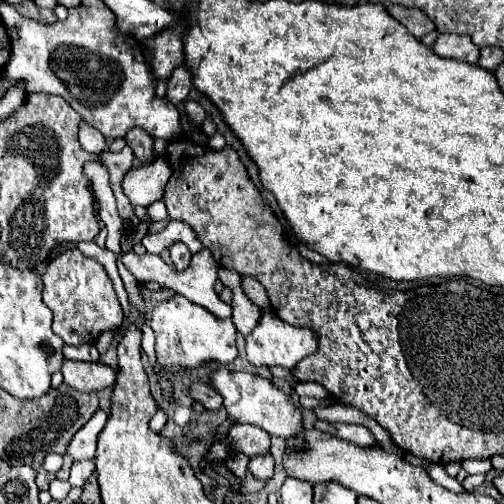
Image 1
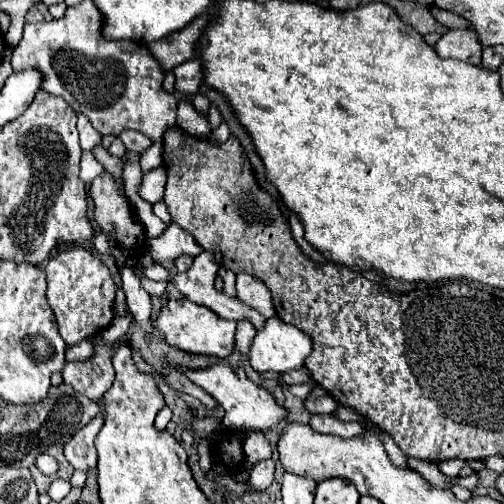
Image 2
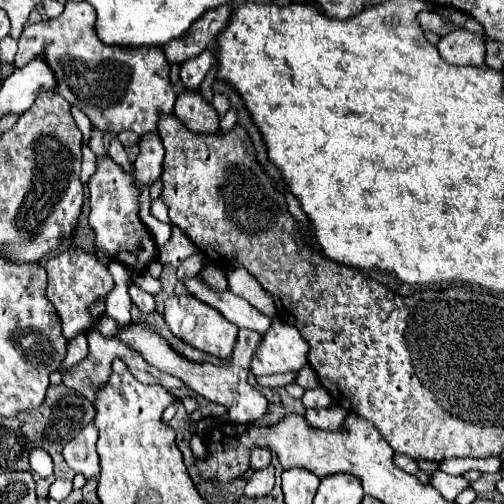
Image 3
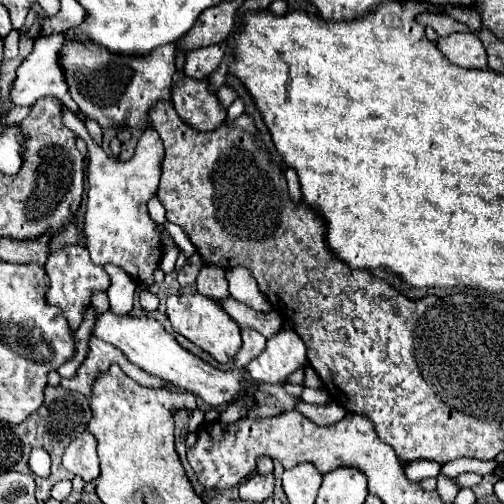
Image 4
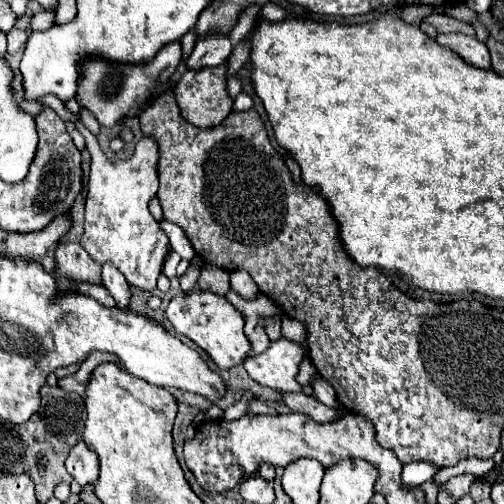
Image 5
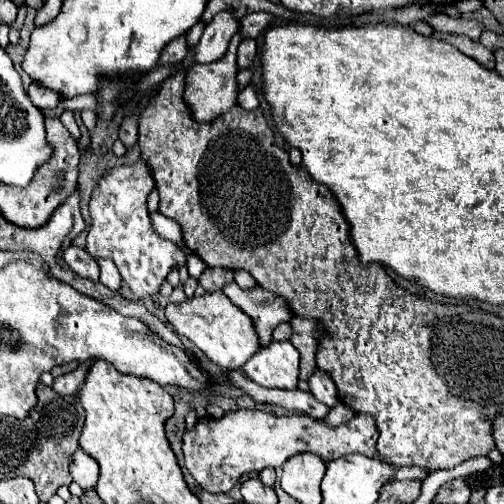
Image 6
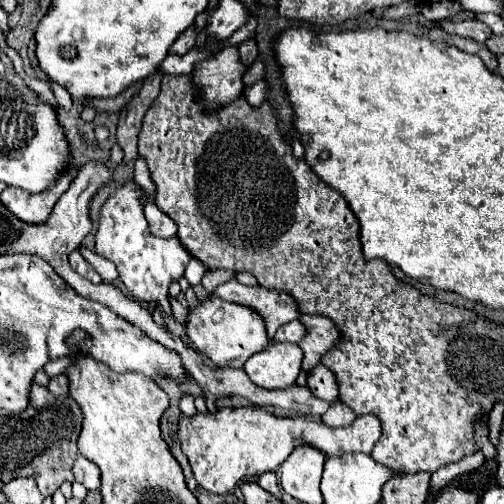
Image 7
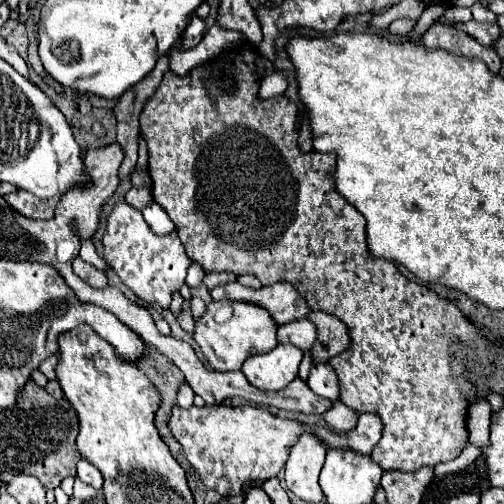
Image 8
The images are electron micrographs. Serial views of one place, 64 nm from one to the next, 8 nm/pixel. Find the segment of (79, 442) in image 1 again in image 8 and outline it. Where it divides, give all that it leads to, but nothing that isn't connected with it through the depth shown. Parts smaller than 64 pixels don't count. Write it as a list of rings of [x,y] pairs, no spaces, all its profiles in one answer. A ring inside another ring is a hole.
[[[82,458],[82,460],[76,464],[76,472],[78,472],[78,478],[80,478],[82,482],[90,484],[90,486],[96,488],[96,490],[102,488],[102,474],[100,474],[100,470],[98,470],[96,466],[92,466],[88,460]]]

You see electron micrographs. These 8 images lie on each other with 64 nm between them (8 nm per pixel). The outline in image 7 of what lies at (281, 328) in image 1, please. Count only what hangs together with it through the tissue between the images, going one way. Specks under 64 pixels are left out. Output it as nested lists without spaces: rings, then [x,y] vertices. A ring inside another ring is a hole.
[[[270,342],[260,354],[250,356],[244,364],[246,374],[252,382],[262,388],[288,388],[300,374],[302,350],[298,344]]]

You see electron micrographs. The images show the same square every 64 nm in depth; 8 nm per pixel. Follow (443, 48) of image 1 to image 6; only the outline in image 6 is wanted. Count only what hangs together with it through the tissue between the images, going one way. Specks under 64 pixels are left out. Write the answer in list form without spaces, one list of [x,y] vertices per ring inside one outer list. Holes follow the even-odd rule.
[[[434,32],[434,36],[440,38],[440,40],[444,40],[444,42],[448,42],[448,44],[452,44],[452,46],[456,46],[462,54],[474,58],[474,60],[476,60],[478,64],[482,64],[484,68],[488,68],[488,70],[494,68],[494,56],[492,56],[492,50],[484,48],[480,42],[474,42],[474,40],[470,40],[468,36],[442,34],[442,32]]]

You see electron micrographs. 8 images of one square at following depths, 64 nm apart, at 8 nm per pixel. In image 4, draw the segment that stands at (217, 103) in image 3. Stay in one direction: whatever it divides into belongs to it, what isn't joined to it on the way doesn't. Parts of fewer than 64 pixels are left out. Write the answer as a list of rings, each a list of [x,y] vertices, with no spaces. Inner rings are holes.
[[[222,85],[217,91],[217,97],[224,109],[227,109],[236,100],[236,91],[230,86]]]

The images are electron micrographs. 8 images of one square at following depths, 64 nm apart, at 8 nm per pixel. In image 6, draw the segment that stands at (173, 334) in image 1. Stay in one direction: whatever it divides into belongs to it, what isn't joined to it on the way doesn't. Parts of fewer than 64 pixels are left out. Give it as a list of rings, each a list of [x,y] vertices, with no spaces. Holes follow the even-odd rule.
[[[208,292],[202,296],[186,298],[180,304],[168,304],[166,318],[178,334],[192,340],[216,366],[224,370],[242,368],[242,364],[260,350],[252,320],[240,308],[236,308],[224,296],[224,292]]]

